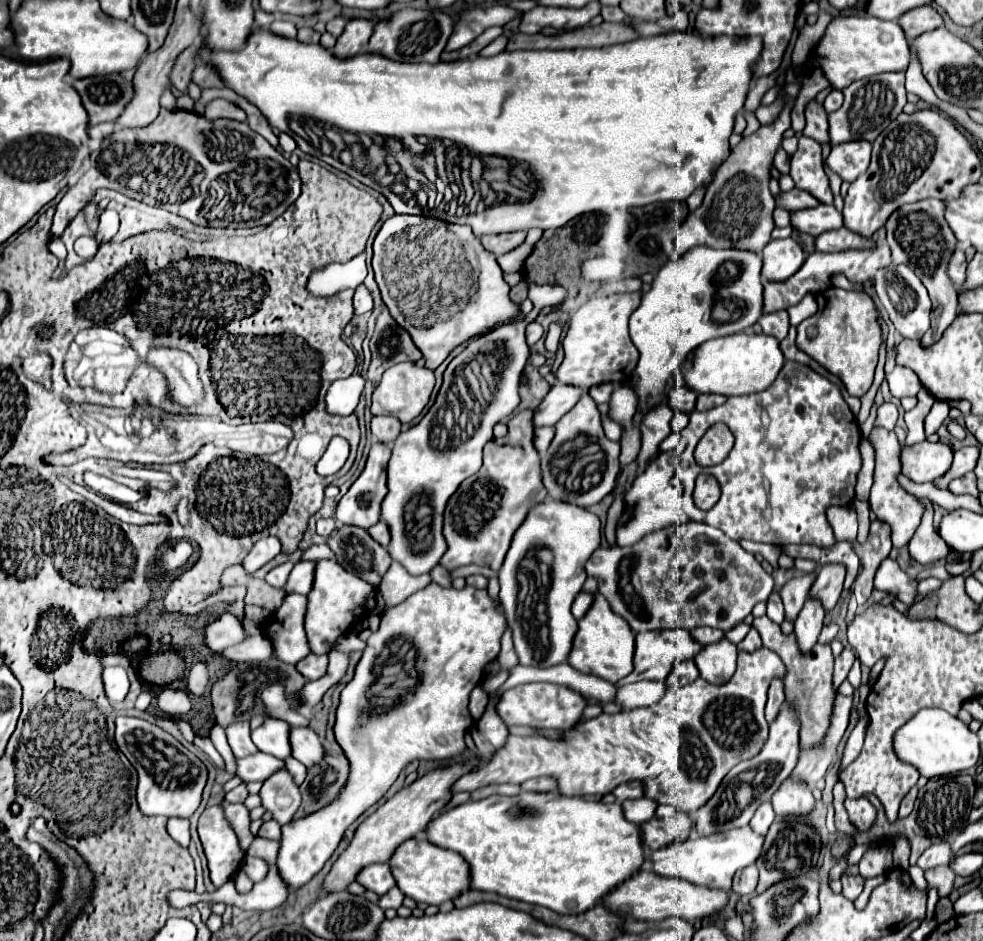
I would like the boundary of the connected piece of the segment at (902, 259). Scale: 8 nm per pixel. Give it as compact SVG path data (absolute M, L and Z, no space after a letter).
M925 198L919 202L903 204L899 206L885 222L887 230L887 244L891 246L893 252L893 264L907 264L923 282L923 286L929 292L929 298L933 302L933 320L929 332L921 338L921 346L929 348L933 346L947 326L955 320L955 310L957 310L957 292L949 276L945 274L945 266L949 262L949 256L953 254L953 248L957 244L953 232L949 232L949 226L945 224L943 218L943 202L937 198Z

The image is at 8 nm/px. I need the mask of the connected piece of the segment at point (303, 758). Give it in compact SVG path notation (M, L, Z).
M291 728L289 744L291 756L301 764L305 764L307 768L309 764L317 764L317 760L321 760L321 756L325 754L321 740L311 728Z

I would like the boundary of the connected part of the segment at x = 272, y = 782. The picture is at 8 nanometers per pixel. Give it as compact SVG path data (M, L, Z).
M281 768L275 774L271 774L263 782L259 796L261 796L261 806L267 812L271 812L279 824L287 824L289 820L293 820L293 814L301 804L299 786L295 784L287 768Z

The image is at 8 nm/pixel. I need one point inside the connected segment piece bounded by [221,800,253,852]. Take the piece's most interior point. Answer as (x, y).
(237, 815)

